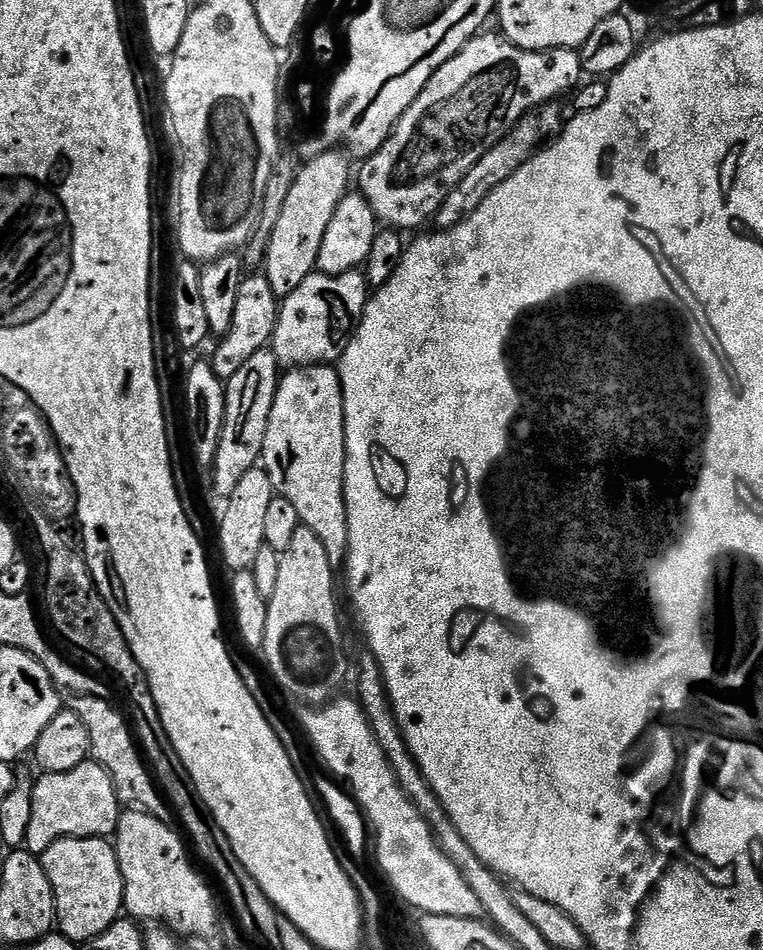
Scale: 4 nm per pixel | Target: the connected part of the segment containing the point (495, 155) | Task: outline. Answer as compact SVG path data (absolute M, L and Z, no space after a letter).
M553 102L532 108L508 131L502 142L498 142L489 152L482 154L482 158L469 170L466 178L462 178L462 182L458 182L454 190L450 190L446 202L442 202L442 206L436 211L435 227L447 230L461 224L467 216L474 214L474 210L478 210L478 206L482 206L482 202L491 192L502 186L502 182L506 182L506 178L510 178L522 166L526 166L526 162L533 160L536 153L553 144L564 132L566 123L565 117L560 117L560 106L559 103Z

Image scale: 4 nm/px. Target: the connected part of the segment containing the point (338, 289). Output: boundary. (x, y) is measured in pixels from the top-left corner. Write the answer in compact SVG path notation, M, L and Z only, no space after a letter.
M315 271L294 290L294 294L283 297L280 304L280 316L276 319L276 329L272 335L270 350L285 369L305 368L307 364L335 365L344 355L346 346L350 346L352 336L360 320L364 317L364 308L368 305L370 285L363 271L347 272L337 276L328 276L325 272Z

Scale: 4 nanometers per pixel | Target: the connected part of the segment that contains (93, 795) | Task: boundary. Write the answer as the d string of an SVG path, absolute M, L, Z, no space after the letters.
M89 758L74 766L74 770L44 772L41 777L40 781L37 779L32 785L33 810L24 840L27 851L43 857L48 847L67 836L108 838L115 833L122 805L112 776L103 764Z

